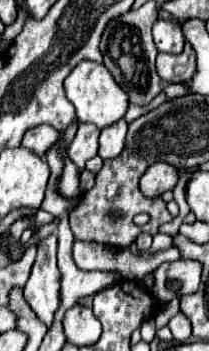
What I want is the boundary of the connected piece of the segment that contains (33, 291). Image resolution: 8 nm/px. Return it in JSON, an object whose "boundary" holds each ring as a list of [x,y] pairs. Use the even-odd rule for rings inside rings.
{"boundary":[[[49,235],[39,243],[31,277],[23,289],[23,297],[33,313],[51,329],[55,311],[59,309],[61,271],[57,269],[57,235]]]}

